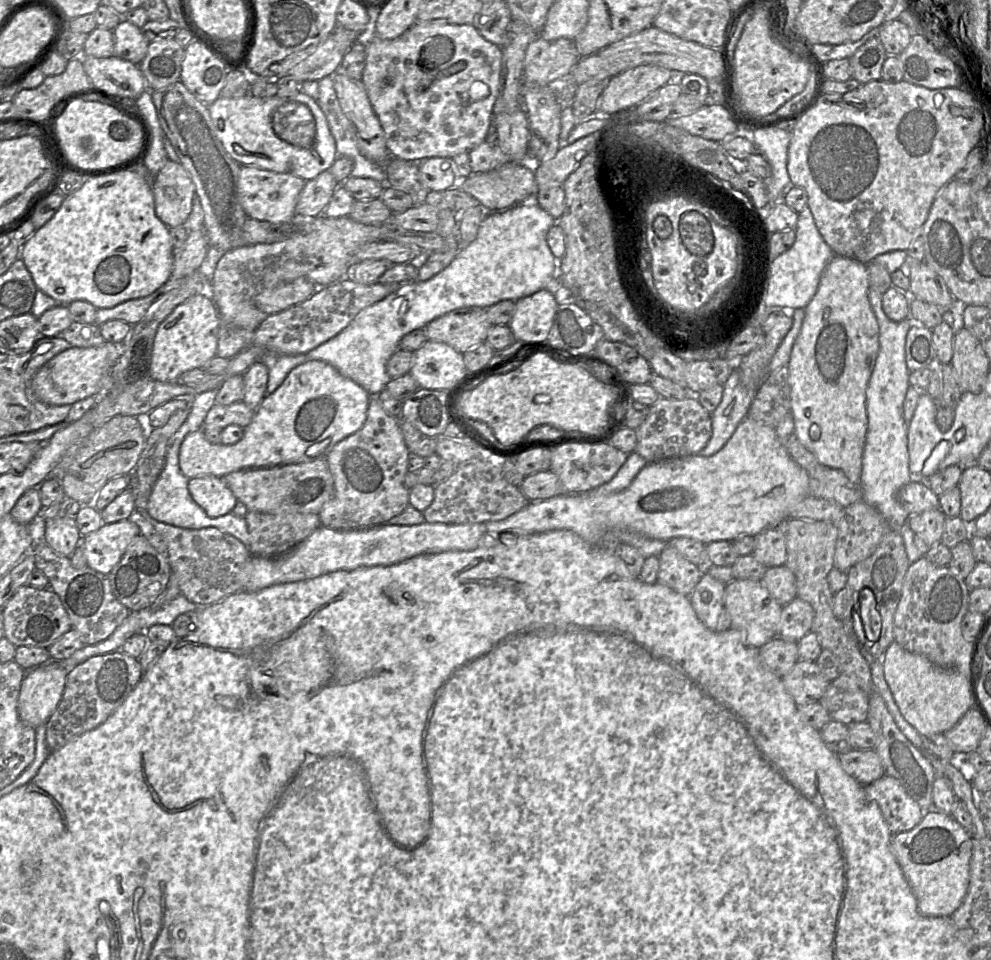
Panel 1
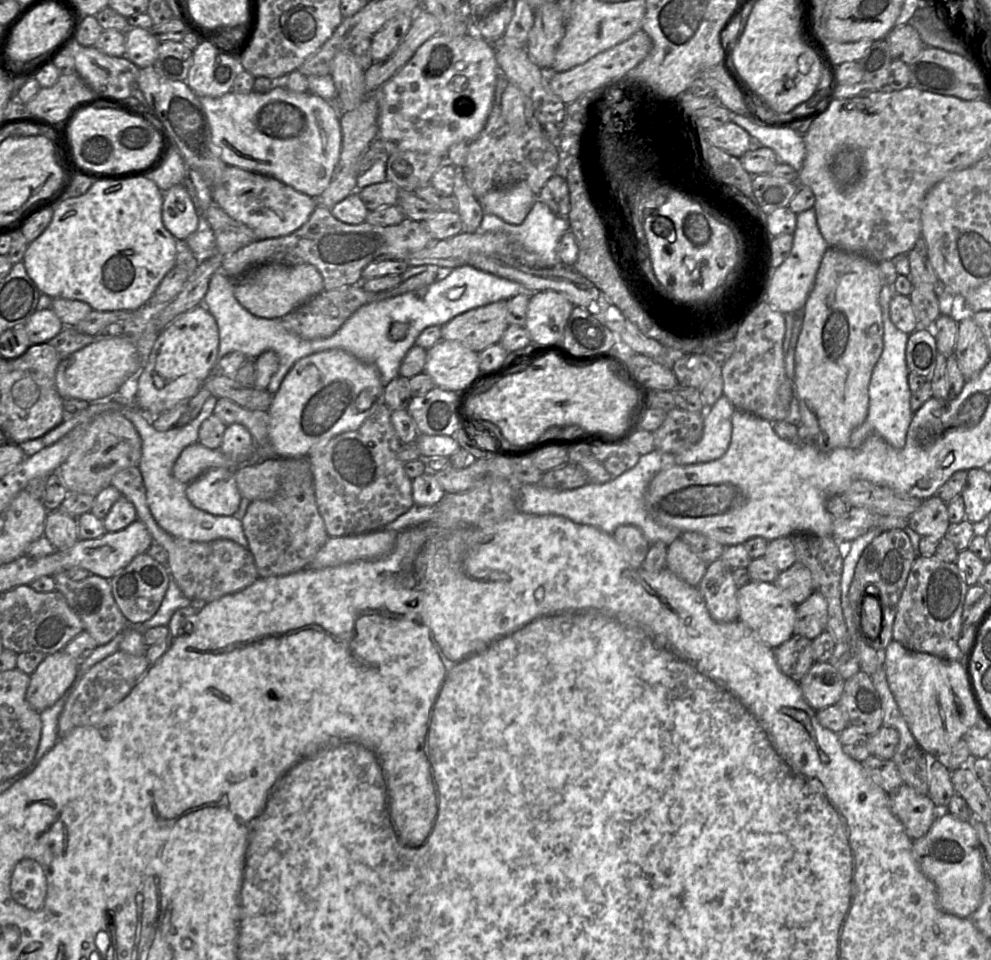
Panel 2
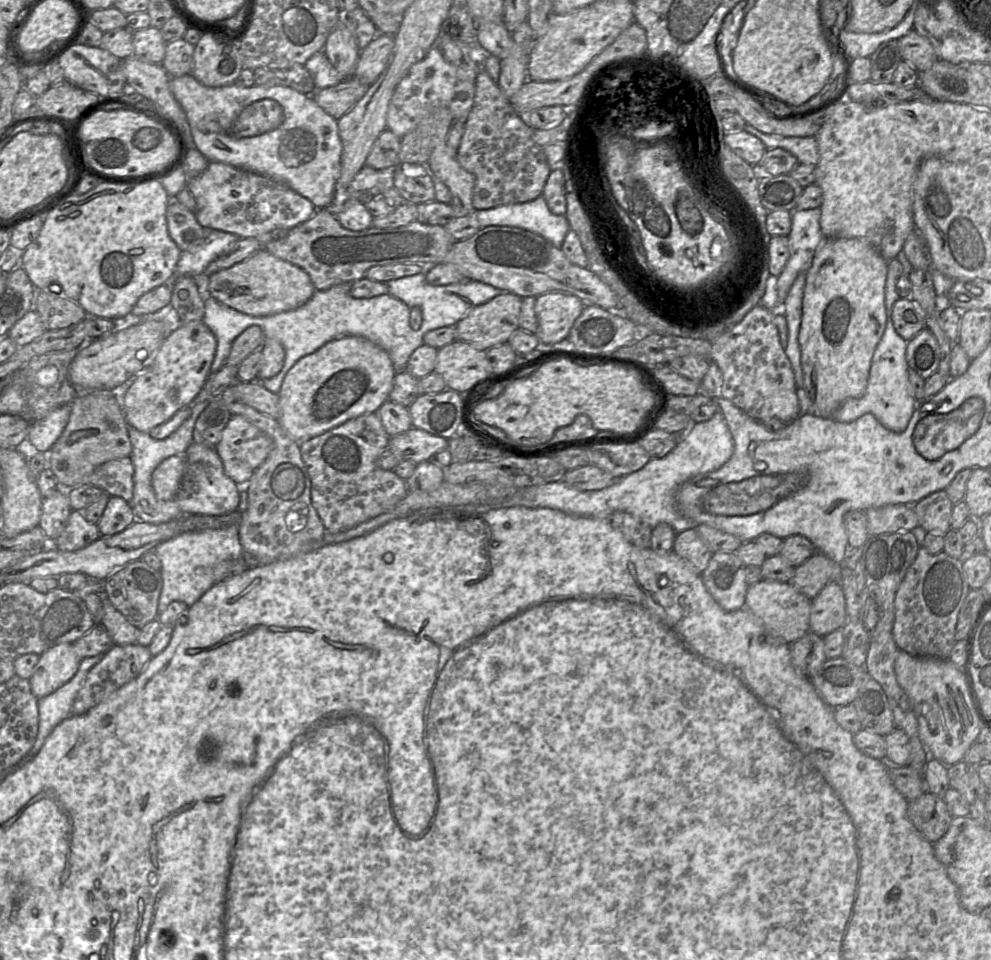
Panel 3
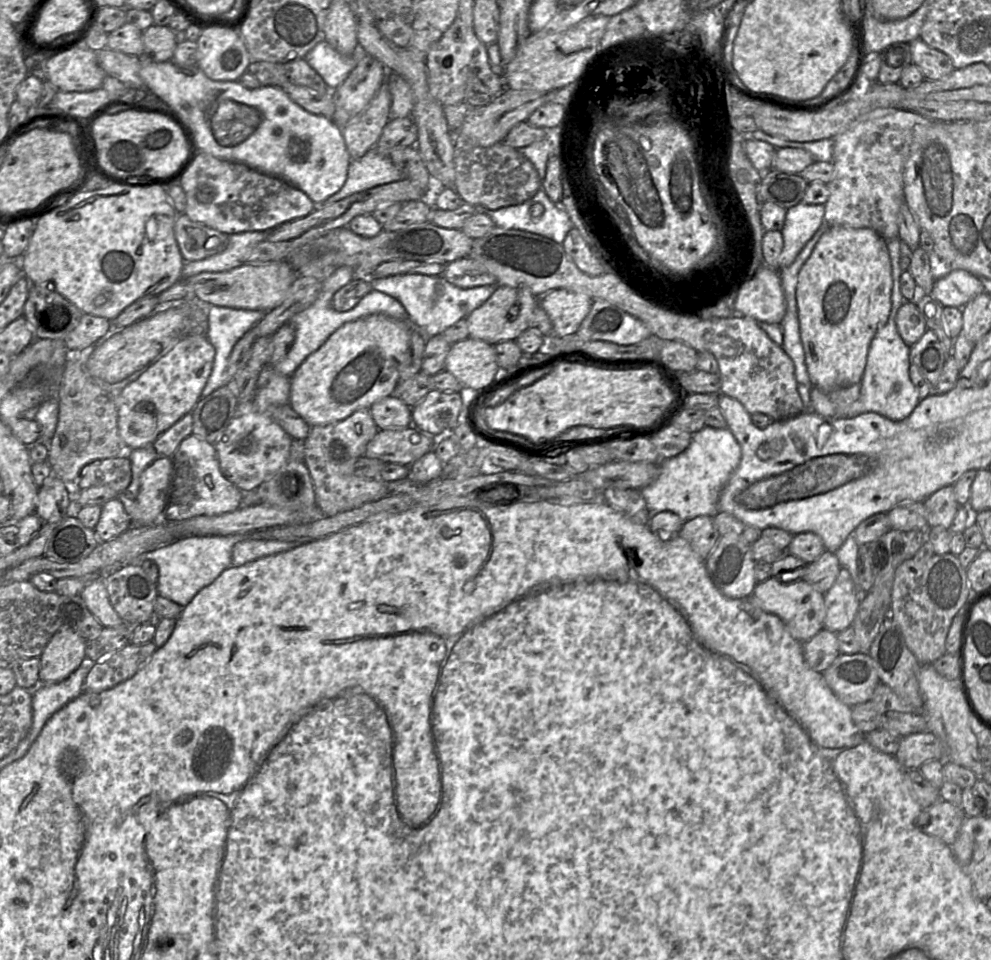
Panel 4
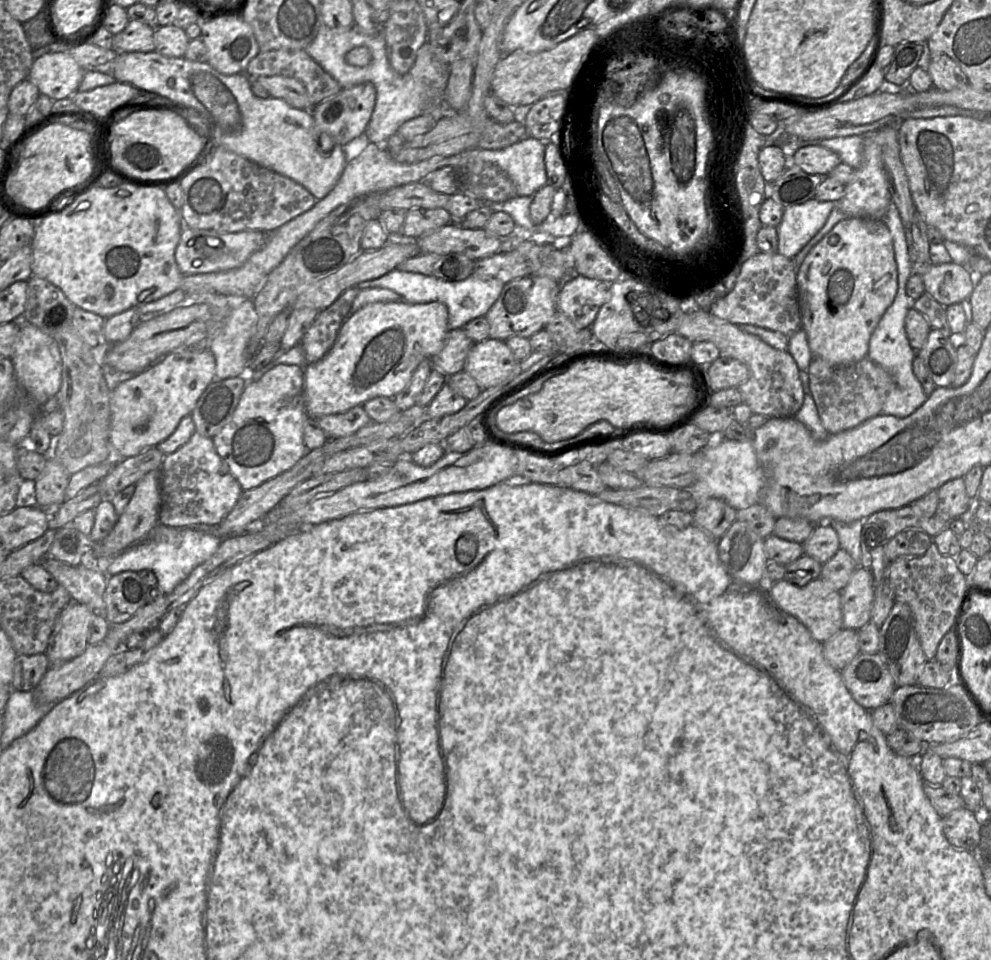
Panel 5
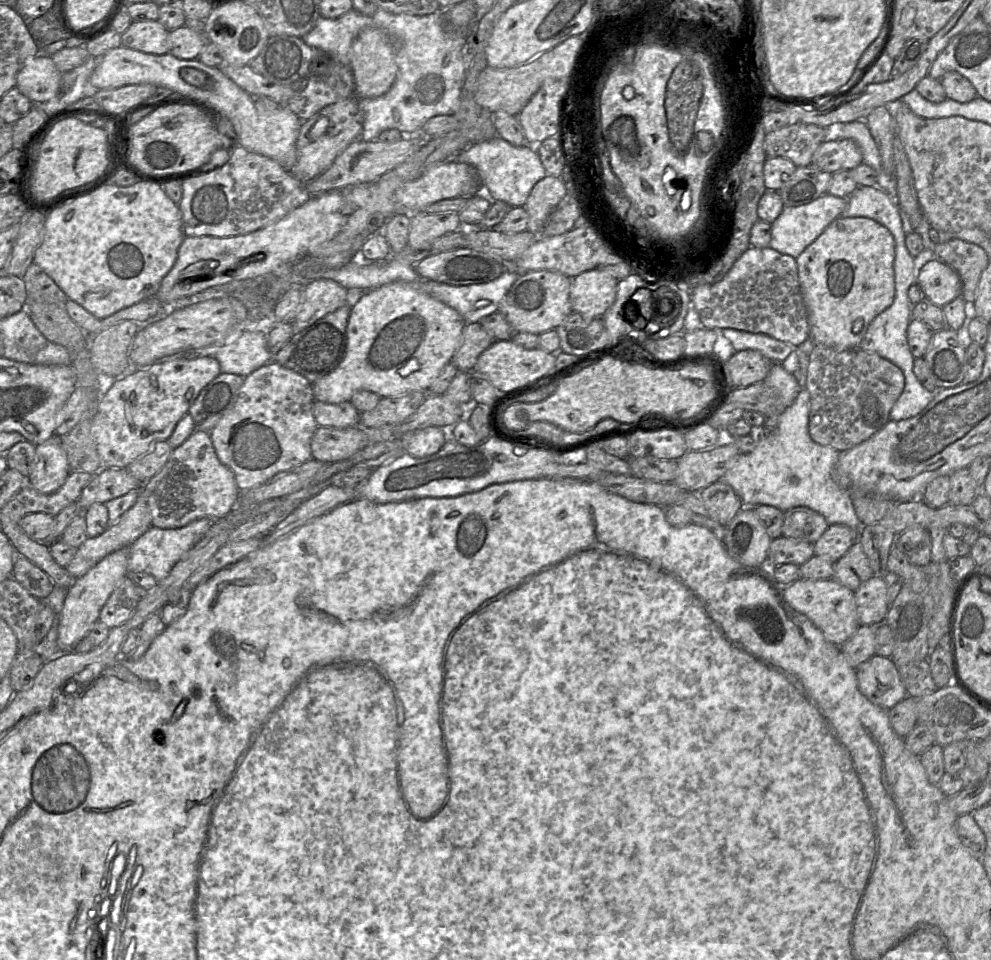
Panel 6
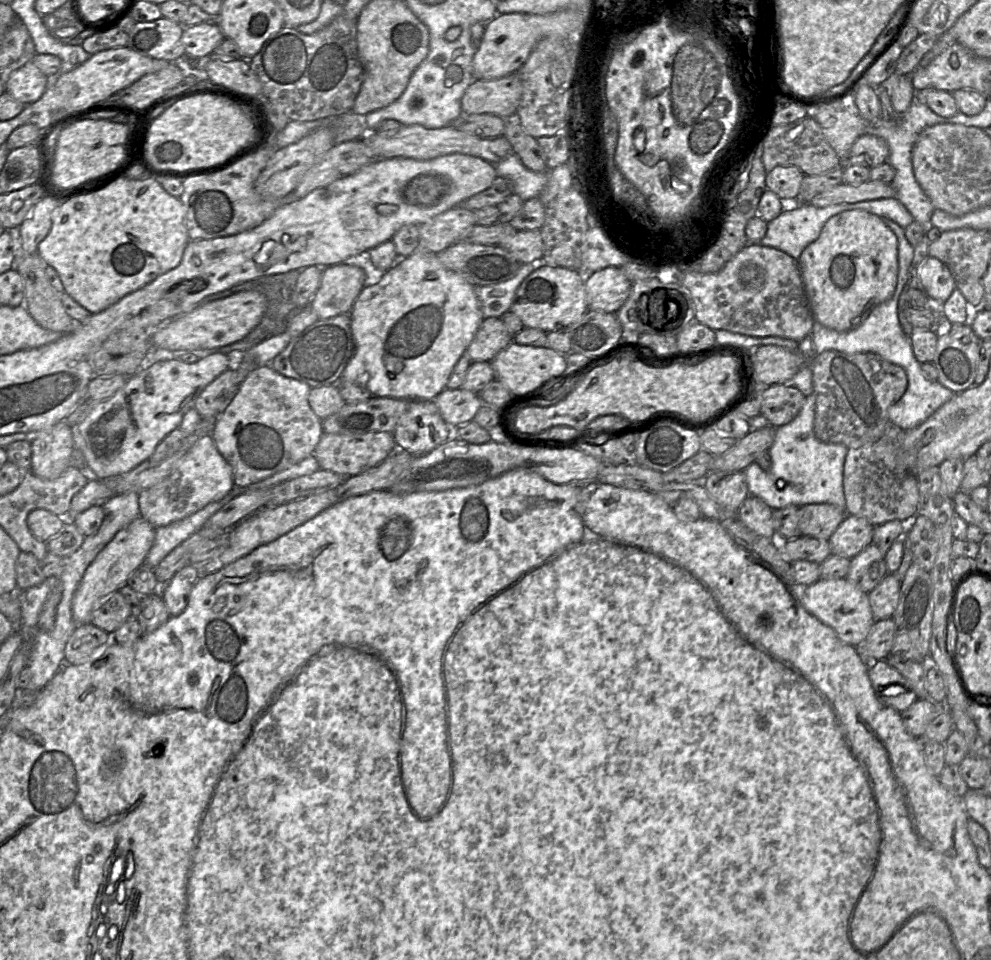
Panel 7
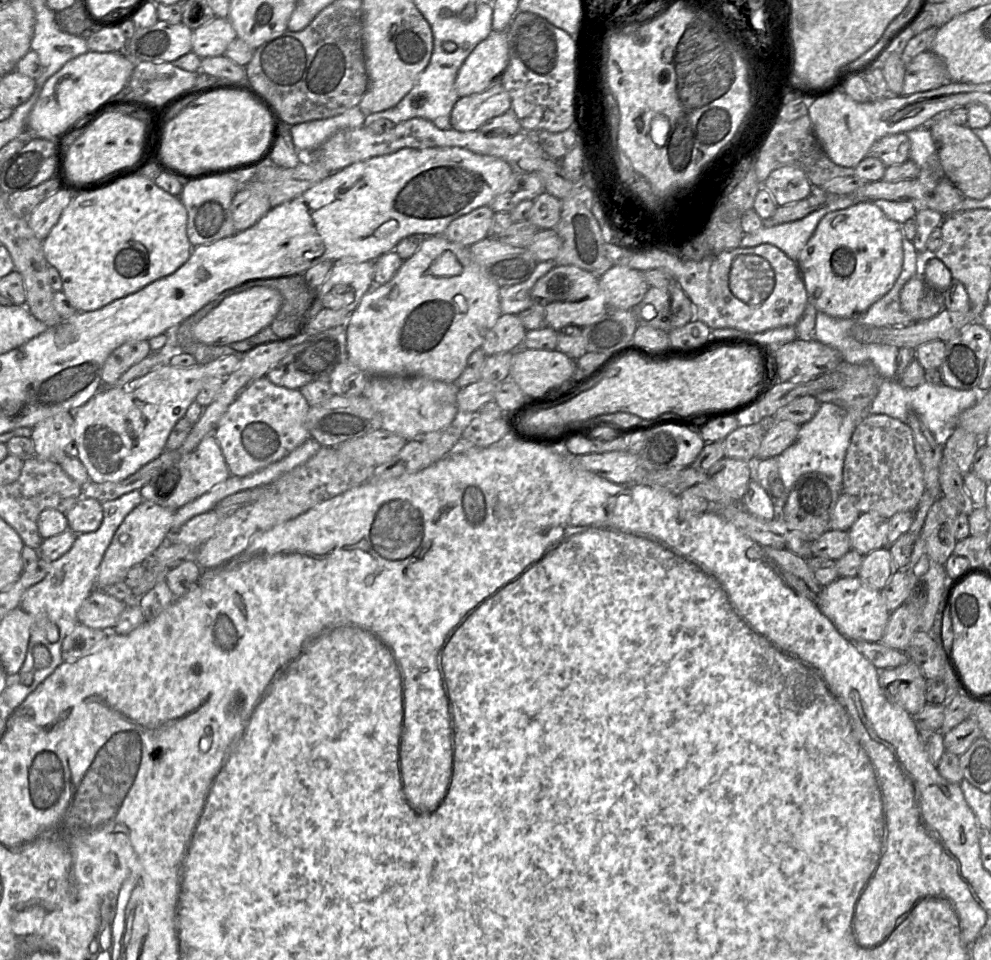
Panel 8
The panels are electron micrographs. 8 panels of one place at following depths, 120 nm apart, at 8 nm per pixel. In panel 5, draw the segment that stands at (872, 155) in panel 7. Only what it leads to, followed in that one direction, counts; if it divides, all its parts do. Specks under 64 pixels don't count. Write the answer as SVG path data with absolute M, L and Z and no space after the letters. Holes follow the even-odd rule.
M819 145L788 151L788 158L790 165L796 165L808 174L821 176L828 176L841 163L835 152Z

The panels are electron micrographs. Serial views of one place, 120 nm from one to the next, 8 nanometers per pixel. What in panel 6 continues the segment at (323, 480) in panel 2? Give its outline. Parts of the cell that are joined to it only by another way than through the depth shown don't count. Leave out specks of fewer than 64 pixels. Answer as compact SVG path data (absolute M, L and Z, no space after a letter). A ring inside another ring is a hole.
M314 401L313 415L318 426L345 429L357 426L360 412L349 402L329 404Z

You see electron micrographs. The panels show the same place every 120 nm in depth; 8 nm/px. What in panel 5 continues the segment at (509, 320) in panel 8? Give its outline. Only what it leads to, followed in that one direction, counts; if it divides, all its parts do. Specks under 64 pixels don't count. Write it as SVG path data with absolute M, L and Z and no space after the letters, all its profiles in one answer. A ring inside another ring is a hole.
M463 328L449 330L443 349L431 360L432 369L438 370L447 377L463 371L473 344Z

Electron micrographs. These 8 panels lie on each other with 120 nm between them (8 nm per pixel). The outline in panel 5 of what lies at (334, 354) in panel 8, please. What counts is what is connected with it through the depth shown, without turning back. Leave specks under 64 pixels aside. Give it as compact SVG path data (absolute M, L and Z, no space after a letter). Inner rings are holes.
M358 287L349 288L329 307L319 311L318 316L300 341L307 364L319 361L330 351L359 291Z

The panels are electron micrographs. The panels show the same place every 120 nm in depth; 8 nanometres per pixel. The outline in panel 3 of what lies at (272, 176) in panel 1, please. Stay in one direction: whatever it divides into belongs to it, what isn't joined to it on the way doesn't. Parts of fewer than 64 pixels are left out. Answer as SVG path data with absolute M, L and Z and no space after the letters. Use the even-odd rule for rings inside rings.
M209 161L200 175L188 180L187 189L195 198L194 213L200 225L232 233L239 238L257 238L264 246L307 221L317 211L309 199L288 185L221 162Z

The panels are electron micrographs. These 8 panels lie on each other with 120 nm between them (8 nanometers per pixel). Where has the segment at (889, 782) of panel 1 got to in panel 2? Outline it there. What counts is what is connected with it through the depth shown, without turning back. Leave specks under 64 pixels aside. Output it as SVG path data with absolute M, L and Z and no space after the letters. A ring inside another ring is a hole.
M902 784L895 792L888 794L892 813L912 840L924 836L940 815L941 809L929 795L920 794L907 784Z

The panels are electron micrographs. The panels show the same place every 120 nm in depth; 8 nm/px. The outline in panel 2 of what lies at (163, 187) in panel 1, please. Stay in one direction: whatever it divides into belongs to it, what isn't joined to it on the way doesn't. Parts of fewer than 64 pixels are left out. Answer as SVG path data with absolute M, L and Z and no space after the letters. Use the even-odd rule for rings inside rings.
M184 184L163 193L162 222L176 240L186 240L198 226L198 211Z

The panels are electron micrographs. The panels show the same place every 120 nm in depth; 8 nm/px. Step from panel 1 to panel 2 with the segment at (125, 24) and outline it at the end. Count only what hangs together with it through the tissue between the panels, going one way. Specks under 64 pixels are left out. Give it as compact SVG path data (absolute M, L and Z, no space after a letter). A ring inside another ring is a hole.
M127 28L125 31L125 57L138 68L152 67L160 42L150 29Z

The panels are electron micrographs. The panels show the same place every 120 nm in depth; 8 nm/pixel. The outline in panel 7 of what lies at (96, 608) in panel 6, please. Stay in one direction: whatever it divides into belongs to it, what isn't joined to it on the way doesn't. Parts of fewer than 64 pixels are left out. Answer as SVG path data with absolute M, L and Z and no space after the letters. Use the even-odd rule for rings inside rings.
M139 516L121 529L98 553L87 567L72 598L72 617L77 626L89 623L93 610L100 602L127 584L129 576L144 563L154 542L155 529Z

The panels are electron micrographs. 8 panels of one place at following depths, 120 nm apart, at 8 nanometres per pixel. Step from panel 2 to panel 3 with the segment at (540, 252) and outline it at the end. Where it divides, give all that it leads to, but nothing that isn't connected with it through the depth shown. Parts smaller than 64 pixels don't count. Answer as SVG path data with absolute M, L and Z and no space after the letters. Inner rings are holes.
M542 195L525 203L475 210L474 214L481 228L494 225L521 228L542 236L557 248L562 247L570 230L565 215L553 214Z

